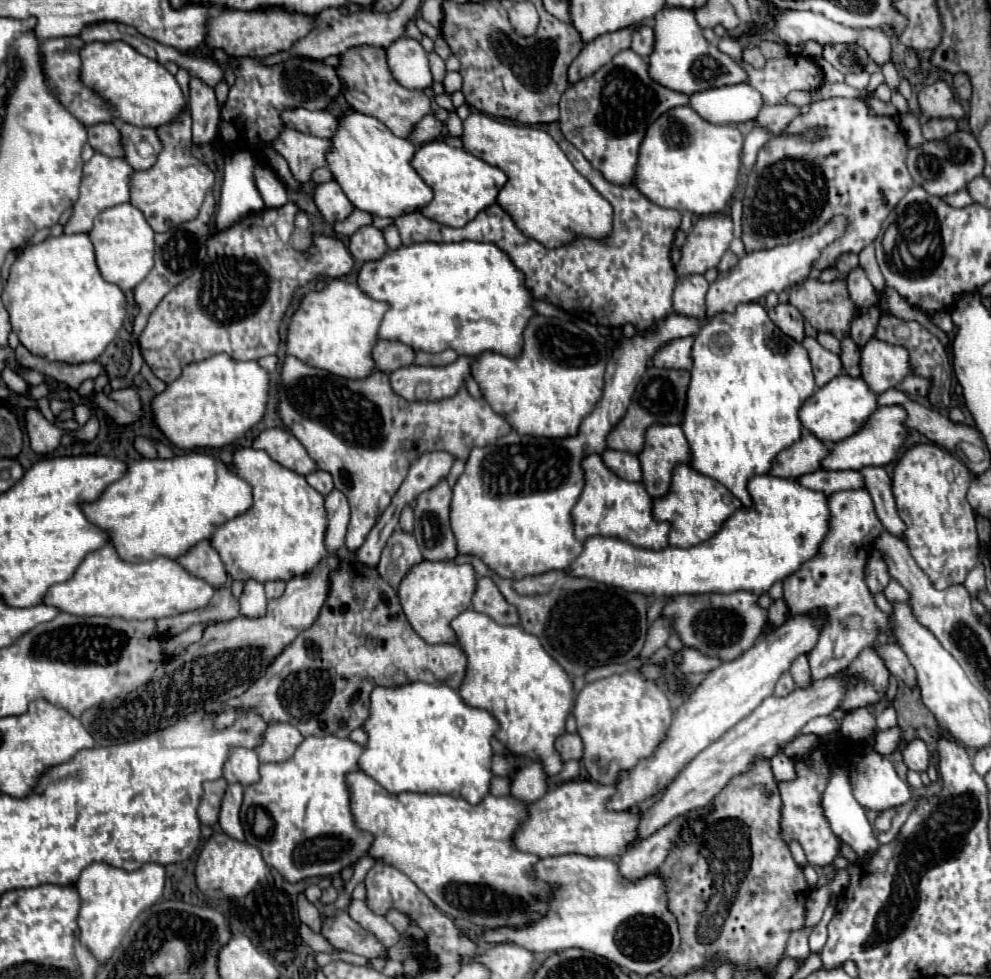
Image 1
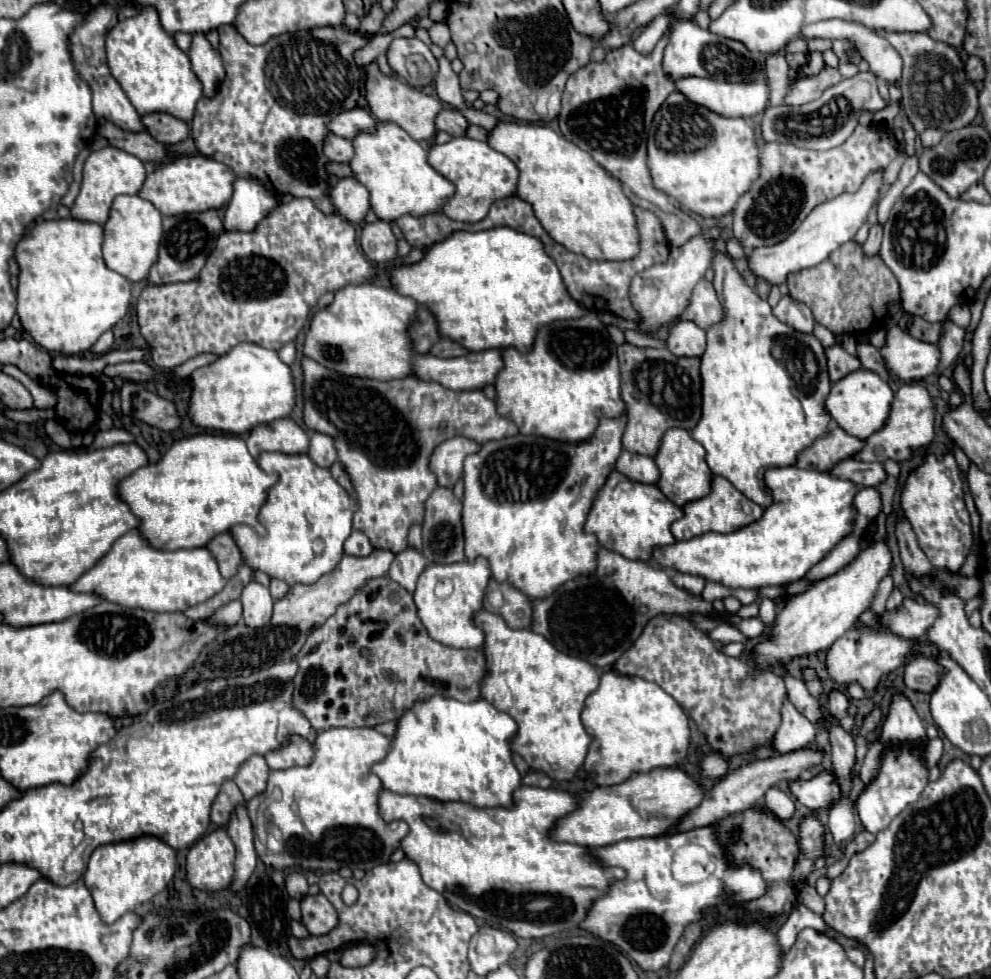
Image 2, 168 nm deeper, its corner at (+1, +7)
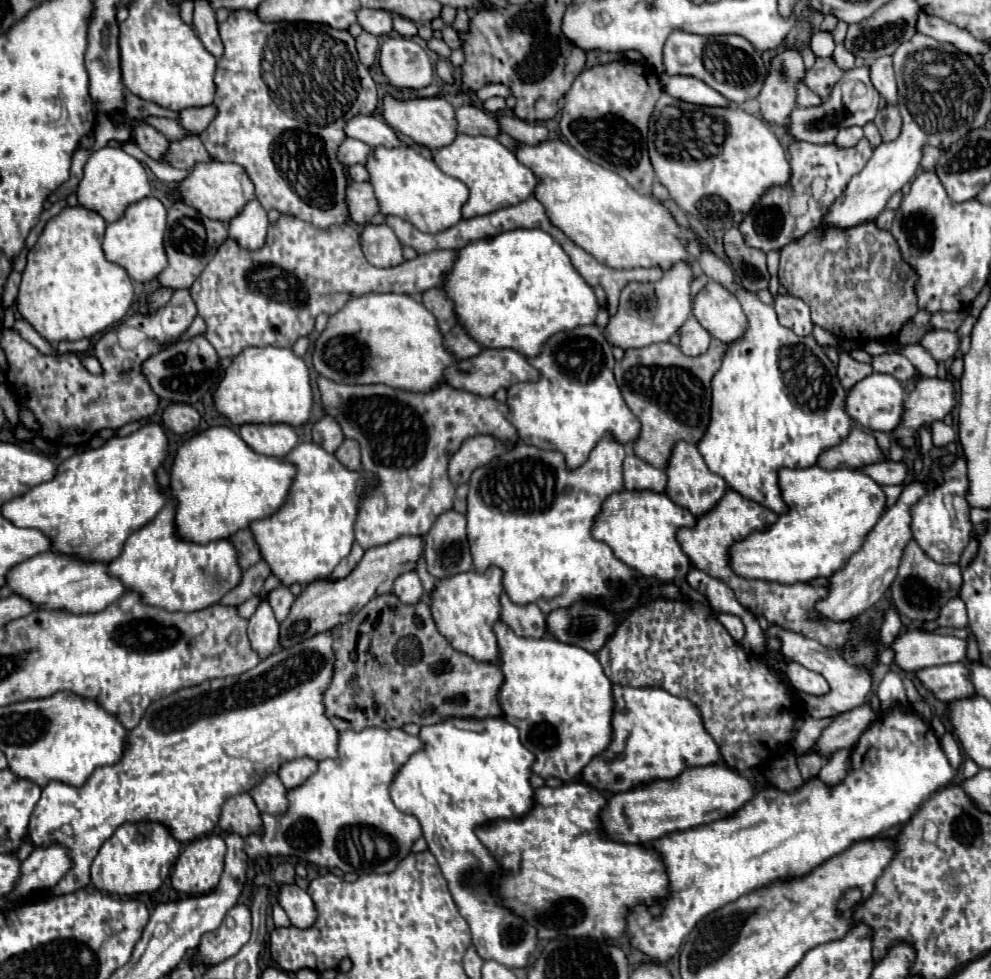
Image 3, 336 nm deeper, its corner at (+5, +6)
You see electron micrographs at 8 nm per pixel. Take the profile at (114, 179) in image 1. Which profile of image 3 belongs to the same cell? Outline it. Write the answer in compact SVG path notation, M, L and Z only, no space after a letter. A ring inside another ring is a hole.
M104 147L90 155L90 159L84 165L84 177L76 193L78 203L90 211L96 211L106 223L118 221L126 205L140 201L148 195L150 195L150 183L142 163L118 147Z

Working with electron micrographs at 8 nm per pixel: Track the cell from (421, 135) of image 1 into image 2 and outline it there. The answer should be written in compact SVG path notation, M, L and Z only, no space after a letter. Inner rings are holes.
M442 110L436 118L438 130L446 130L450 136L464 136L468 128L468 120L460 110Z

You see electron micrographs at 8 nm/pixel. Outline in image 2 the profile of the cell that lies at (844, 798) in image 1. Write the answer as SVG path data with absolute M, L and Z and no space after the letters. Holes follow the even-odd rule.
M822 772L812 780L796 778L790 782L790 792L798 802L814 812L828 810L840 798L840 788L832 772Z

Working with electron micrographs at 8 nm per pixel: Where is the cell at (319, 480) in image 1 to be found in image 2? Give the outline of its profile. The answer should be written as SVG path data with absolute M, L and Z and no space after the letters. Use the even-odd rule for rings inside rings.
M314 432L310 438L310 448L308 448L310 458L324 468L330 468L332 462L336 460L336 446L332 436L322 434L322 432Z

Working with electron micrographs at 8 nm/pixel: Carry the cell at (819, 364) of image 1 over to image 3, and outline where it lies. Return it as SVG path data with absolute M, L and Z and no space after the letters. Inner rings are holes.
M840 353L840 361L838 361L838 379L842 383L842 387L848 391L854 383L858 383L860 379L868 377L872 371L872 367L868 363L858 363L854 361L848 353Z

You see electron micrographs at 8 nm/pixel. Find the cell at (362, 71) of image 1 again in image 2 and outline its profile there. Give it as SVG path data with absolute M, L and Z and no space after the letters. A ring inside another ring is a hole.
M376 62L370 64L368 68L368 78L366 78L366 100L370 104L372 114L376 116L376 120L380 122L394 122L398 124L402 130L406 130L414 140L422 142L422 140L430 140L436 134L436 116L438 112L444 108L442 102L438 98L432 98L428 94L422 94L416 88L410 88L408 84L404 84L398 78L388 78L384 76Z

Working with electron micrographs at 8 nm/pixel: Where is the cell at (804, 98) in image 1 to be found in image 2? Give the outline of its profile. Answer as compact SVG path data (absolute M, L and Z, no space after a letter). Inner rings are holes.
M680 78L674 82L676 88L688 96L694 104L704 104L708 110L720 116L756 116L766 110L768 84L730 84L708 78Z

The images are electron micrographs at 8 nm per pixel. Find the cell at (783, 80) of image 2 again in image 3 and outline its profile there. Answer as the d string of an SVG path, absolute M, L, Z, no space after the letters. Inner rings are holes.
M798 81L796 85L796 101L800 107L808 107L808 105L820 105L820 97L816 97L816 93L812 93L802 81Z

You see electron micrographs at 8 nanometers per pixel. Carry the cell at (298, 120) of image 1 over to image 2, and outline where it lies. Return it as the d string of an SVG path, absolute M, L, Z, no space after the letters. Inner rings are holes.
M354 108L354 110L334 116L328 128L334 134L352 140L360 132L376 132L376 124L378 122L374 120L374 116L370 112L366 112L364 108Z

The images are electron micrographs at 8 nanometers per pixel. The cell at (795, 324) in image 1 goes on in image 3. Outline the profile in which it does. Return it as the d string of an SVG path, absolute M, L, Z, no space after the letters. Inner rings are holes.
M778 295L774 301L774 309L778 315L778 321L792 329L796 335L806 337L812 333L812 321L810 321L810 309L804 301L790 297L790 295Z

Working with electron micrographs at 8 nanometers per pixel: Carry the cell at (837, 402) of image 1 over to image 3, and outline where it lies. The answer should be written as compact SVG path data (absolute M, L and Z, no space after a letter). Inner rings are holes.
M872 373L858 381L846 395L846 413L850 415L852 421L860 423L864 429L870 431L884 431L890 433L902 419L902 399L904 399L904 389L900 381L892 375L884 373Z

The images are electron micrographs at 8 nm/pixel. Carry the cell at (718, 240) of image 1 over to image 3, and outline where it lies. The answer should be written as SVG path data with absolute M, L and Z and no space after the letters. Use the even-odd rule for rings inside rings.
M678 261L656 283L638 283L638 281L628 283L620 295L618 313L610 319L610 323L602 329L602 333L608 337L612 345L622 347L624 351L668 341L682 327L682 323L688 319L692 311L690 299L692 281L694 281L692 263Z

